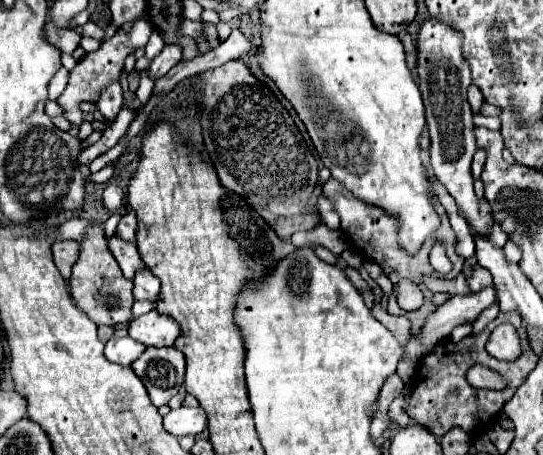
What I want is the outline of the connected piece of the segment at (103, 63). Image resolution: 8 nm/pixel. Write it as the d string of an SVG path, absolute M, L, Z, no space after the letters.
M137 19L133 21L133 27L131 31L123 31L119 29L111 39L107 39L97 51L93 53L87 53L83 57L83 61L79 61L75 65L75 69L69 73L69 83L67 83L67 89L63 91L63 95L57 99L57 103L63 107L65 111L65 117L75 123L75 125L81 125L83 121L83 115L81 115L81 109L79 109L79 103L81 101L97 101L97 89L101 89L101 85L105 85L105 81L111 81L111 79L117 79L121 69L123 69L123 63L125 63L125 57L139 49L139 47L145 47L149 37L153 33L153 27L145 21L145 19Z

